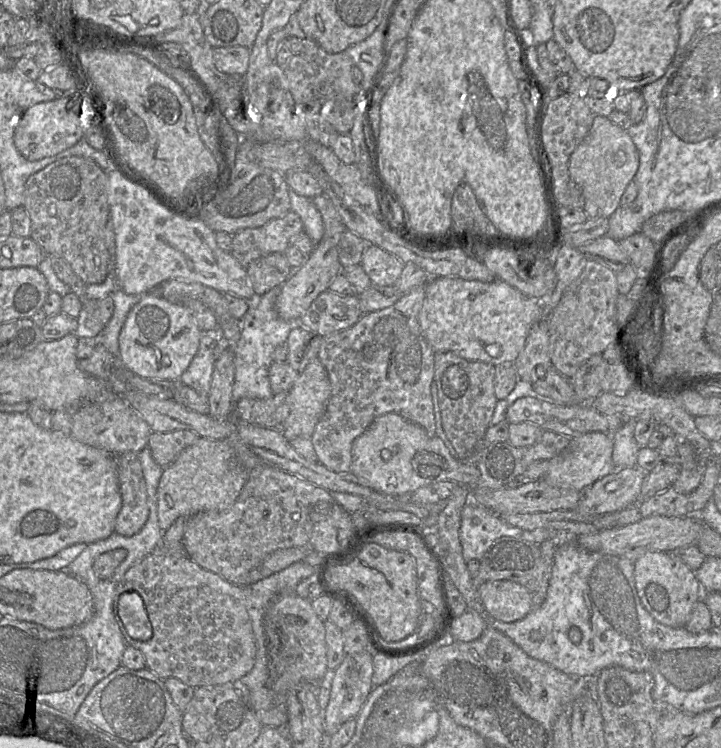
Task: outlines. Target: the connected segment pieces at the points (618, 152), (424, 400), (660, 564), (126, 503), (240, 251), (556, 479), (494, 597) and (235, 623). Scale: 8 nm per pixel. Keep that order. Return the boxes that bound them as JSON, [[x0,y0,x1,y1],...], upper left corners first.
[[568,116,639,218],[311,284,436,473],[634,552,702,627],[114,453,149,536],[230,210,301,268],[541,432,615,492],[478,581,533,622],[113,553,255,687]]

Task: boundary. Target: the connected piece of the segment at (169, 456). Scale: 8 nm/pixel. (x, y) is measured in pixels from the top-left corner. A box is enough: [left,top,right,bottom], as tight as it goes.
[147,429,199,468]

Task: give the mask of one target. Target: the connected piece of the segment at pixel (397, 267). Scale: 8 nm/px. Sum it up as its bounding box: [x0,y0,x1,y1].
[361,244,405,286]

